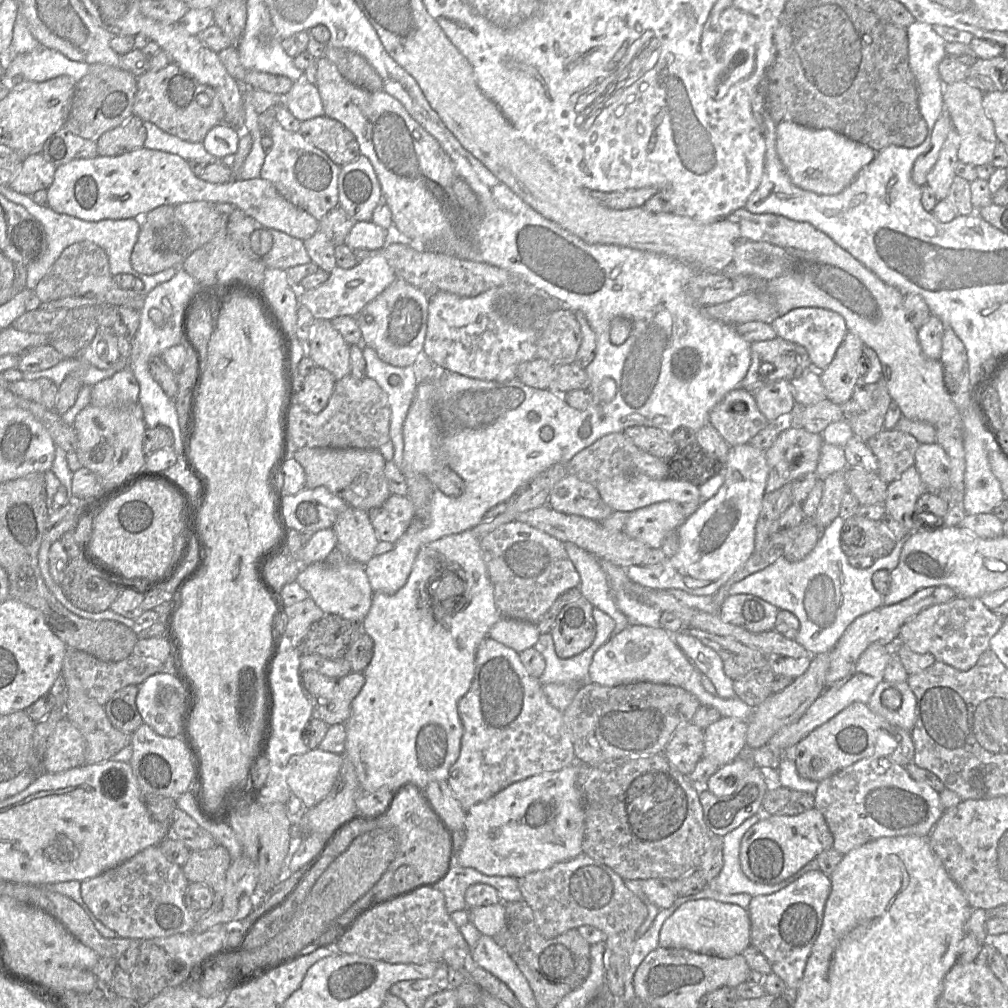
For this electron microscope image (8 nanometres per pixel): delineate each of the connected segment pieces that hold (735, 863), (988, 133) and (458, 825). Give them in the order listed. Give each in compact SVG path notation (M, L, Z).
M760 812L748 818L739 827L722 837L723 867L713 882L709 883L709 886L712 886L721 894L749 894L752 897L769 895L785 888L806 872L819 870L819 864L816 859L814 859L807 863L796 874L778 884L763 885L748 879L740 866L740 845L744 834L763 816L764 814Z
M959 81L944 86L944 106L952 121L952 126L960 136L958 160L975 167L990 164L998 143L993 121L987 115L983 104L984 93L967 81Z
M431 781L424 788L429 805L441 819L446 828L452 832L463 830L467 810L454 796L447 781Z

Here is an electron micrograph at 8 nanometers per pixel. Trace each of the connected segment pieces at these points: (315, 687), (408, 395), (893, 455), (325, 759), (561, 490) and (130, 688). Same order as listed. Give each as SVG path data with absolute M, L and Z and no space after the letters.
M316 671L301 676L303 686L316 700L315 714L328 726L347 721L351 703L365 683L363 672L351 671L341 677L329 677Z
M368 346L363 348L363 357L366 362L366 377L374 379L388 396L391 411L389 437L394 445L391 461L399 462L400 440L404 440L403 424L417 388L414 365L390 365L382 361L376 351Z
M882 429L866 443L877 459L877 473L886 483L898 479L915 464L916 450L920 445L912 435L895 429Z
M317 747L290 757L287 784L291 793L300 799L303 811L329 794L338 779L342 761L342 754Z
M569 474L555 484L548 498L548 506L557 512L598 523L613 512L594 485Z
M130 684L115 692L104 705L111 724L123 733L134 733L143 724L136 706L139 685Z

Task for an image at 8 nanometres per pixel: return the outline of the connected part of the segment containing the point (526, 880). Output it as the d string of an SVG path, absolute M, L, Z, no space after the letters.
M585 854L559 862L548 869L529 873L518 880L522 899L531 907L537 930L545 939L552 939L570 929L587 925L606 934L606 988L602 995L606 999L621 998L624 994L624 978L629 957L637 940L636 932L647 916L646 906L624 885L624 880L608 866Z

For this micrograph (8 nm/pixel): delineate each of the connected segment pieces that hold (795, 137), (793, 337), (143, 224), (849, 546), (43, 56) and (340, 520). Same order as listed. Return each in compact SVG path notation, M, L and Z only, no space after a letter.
M786 121L776 124L776 151L792 183L819 195L842 192L877 154L869 146L831 129L813 129Z
M797 308L771 323L777 337L804 347L809 355L812 368L822 372L832 362L838 347L848 329L845 319L832 310L824 308Z
M163 205L147 215L135 217L140 223L140 232L131 254L131 265L137 272L153 275L171 267L182 267L188 255L162 250L158 245L157 230L168 225L173 214L174 206Z
M858 515L846 518L841 531L841 548L848 556L870 556L874 560L889 555L898 540L881 520Z
M39 48L36 51L14 57L10 63L4 85L11 85L16 77L20 82L46 82L60 76L69 76L76 82L80 81L88 72L89 65L68 59L62 53Z
M348 506L338 515L332 529L336 535L337 547L350 560L366 564L375 556L379 540L368 512Z

